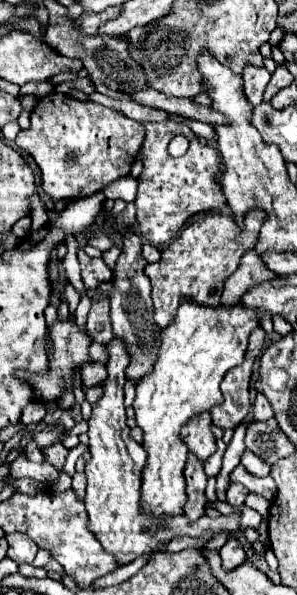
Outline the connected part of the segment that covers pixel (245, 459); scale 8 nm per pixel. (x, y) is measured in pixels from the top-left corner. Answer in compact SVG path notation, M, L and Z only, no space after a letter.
M246 450L240 459L241 464L250 472L250 474L254 474L254 476L268 476L271 471L271 467L266 464L266 462L262 462L258 456L254 453L250 452L250 450Z

